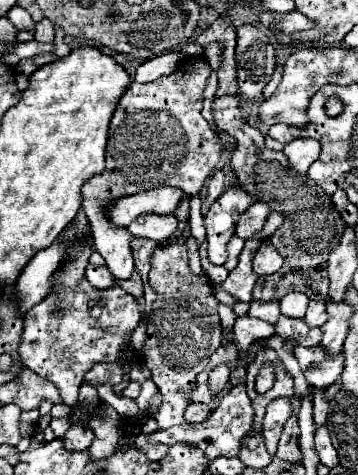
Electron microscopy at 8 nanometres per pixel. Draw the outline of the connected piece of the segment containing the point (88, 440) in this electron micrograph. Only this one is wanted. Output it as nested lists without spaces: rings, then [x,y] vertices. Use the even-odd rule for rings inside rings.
[[[74,424],[66,432],[66,436],[62,440],[68,446],[68,450],[86,450],[92,444],[92,440],[94,440],[94,432],[90,428],[84,428],[84,426]]]

